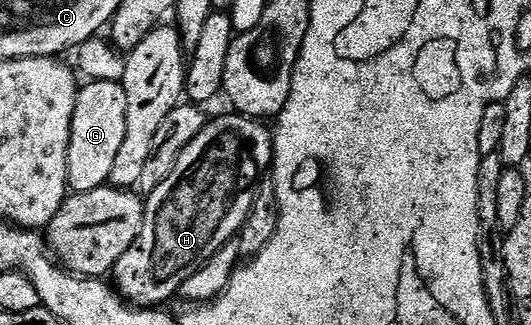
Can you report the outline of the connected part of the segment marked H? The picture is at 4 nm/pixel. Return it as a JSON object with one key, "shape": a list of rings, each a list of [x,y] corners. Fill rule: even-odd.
{"shape":[[[230,114],[231,116],[219,116],[208,119],[206,126],[201,130],[201,134],[197,134],[197,138],[193,138],[193,142],[189,142],[189,146],[185,146],[185,150],[181,150],[181,154],[177,158],[177,162],[173,166],[173,170],[169,170],[169,178],[165,178],[165,182],[161,182],[161,186],[157,186],[157,190],[153,190],[153,194],[146,197],[143,206],[143,225],[141,226],[141,234],[137,234],[137,238],[133,242],[133,246],[129,246],[129,250],[125,250],[125,254],[121,254],[121,258],[117,262],[113,273],[113,284],[120,296],[132,306],[163,306],[171,295],[178,293],[182,289],[184,282],[189,278],[193,278],[193,274],[197,274],[197,270],[201,270],[201,266],[205,266],[205,262],[209,262],[209,258],[213,258],[213,254],[217,254],[217,250],[221,250],[221,246],[225,246],[228,242],[236,239],[241,230],[241,226],[245,222],[245,218],[249,214],[249,210],[253,206],[253,198],[255,190],[259,186],[259,181],[264,179],[263,172],[272,167],[273,164],[273,132],[270,127],[266,128],[266,123],[260,122],[258,119],[250,116],[240,116],[238,114]]]}

